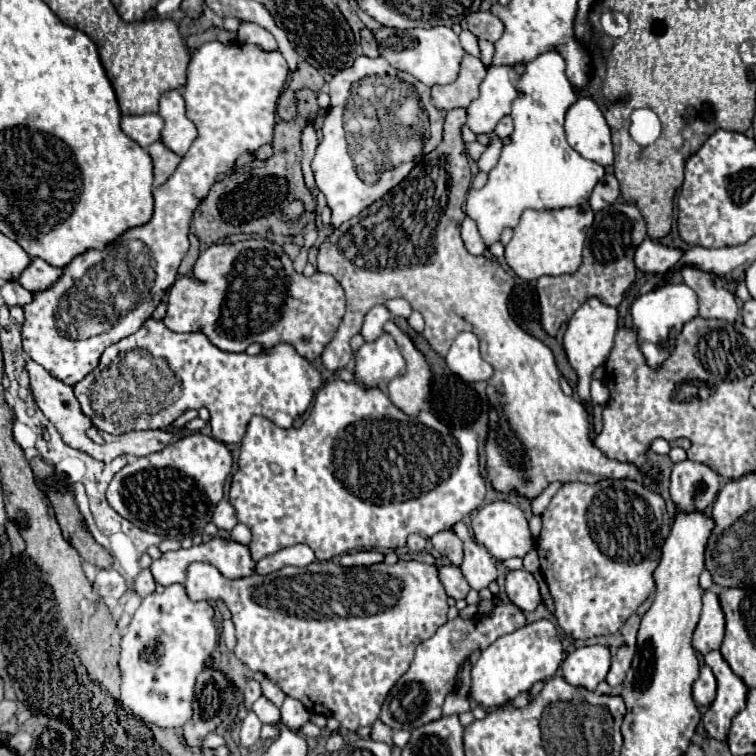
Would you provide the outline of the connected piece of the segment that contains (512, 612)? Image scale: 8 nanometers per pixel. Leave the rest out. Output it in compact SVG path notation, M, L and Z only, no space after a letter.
M498 604L492 616L476 616L474 620L454 618L448 620L432 638L424 640L416 648L416 656L408 668L408 672L392 686L386 696L380 712L380 720L392 730L414 730L442 716L442 704L446 694L454 692L456 674L464 660L468 660L470 652L476 648L484 650L500 636L506 636L520 626L526 624L522 610L514 604Z

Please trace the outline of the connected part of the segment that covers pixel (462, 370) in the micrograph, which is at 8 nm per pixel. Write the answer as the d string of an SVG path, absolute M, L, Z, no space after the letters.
M462 332L454 340L450 352L446 354L448 368L458 374L464 382L480 382L492 378L492 366L480 356L478 336L472 332Z

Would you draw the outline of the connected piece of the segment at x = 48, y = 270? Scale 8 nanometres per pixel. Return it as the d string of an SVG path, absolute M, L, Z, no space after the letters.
M32 258L32 262L28 264L28 268L20 274L18 282L30 290L30 292L36 292L36 290L46 290L48 286L52 286L52 282L56 282L56 278L62 274L60 268L54 268L50 264L46 264L44 260L40 258Z

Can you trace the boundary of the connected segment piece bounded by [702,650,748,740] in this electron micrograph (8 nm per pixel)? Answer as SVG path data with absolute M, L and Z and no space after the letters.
M712 650L704 656L706 664L712 668L716 680L718 680L718 696L710 704L708 712L702 716L704 728L708 736L716 740L724 740L728 736L732 718L744 710L746 706L746 694L748 688L746 684L730 670L726 660L718 650Z

